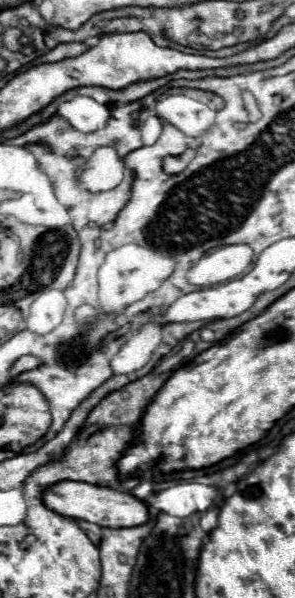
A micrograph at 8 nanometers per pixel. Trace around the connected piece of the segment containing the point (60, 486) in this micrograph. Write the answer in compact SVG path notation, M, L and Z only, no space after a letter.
M58 482L44 492L44 504L68 518L94 522L102 528L134 528L148 522L148 506L130 492L118 492L112 488L92 486L86 482Z

